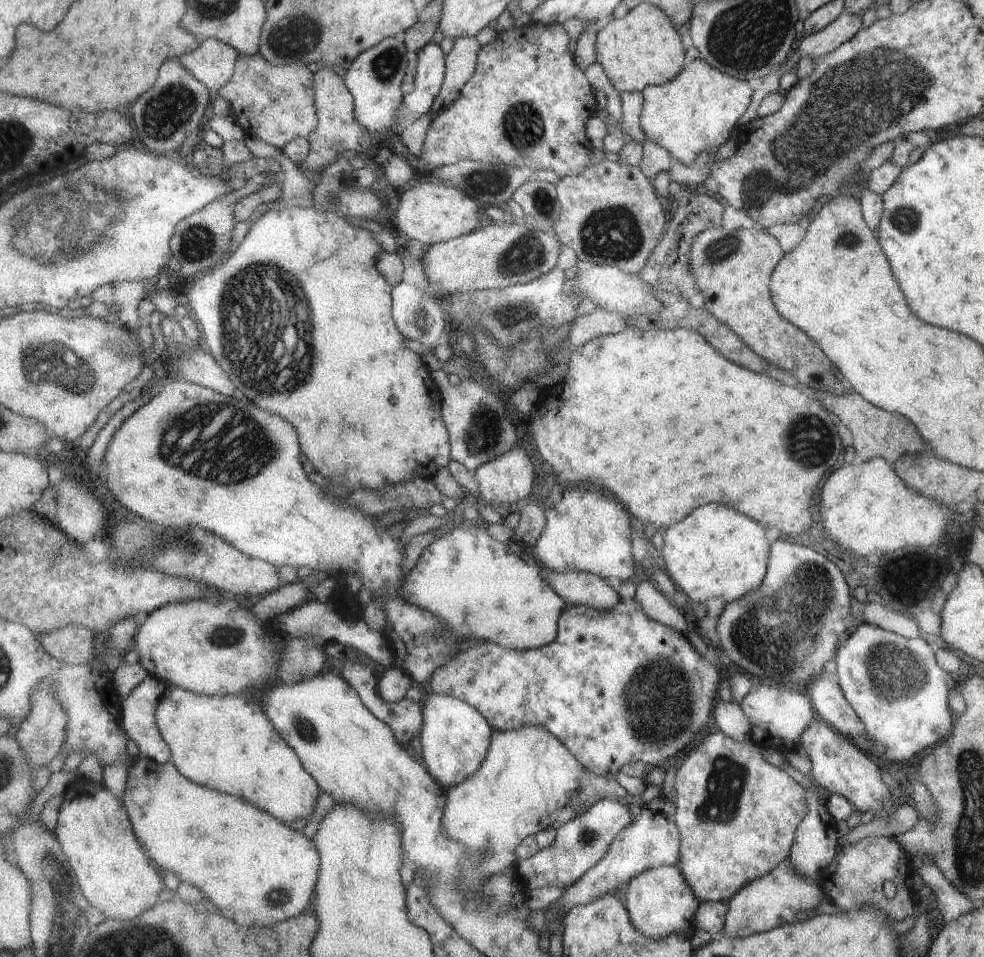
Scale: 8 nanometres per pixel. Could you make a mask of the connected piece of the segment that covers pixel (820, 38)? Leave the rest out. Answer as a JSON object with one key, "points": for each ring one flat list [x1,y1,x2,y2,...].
{"points":[[842,12,821,30,805,35,800,47,796,49,797,54,811,60,822,57,853,38,859,29,861,29,861,14,848,15]]}

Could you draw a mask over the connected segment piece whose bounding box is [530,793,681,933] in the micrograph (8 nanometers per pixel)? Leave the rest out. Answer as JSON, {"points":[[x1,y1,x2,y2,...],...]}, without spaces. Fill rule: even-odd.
{"points":[[675,793,671,794,670,797,666,798,664,796,658,796,657,798,648,802,645,806,641,808,641,814,636,822,631,826,628,826,622,833,618,834,618,837,614,840,614,844,610,846,606,857,593,868,590,868,574,885,568,886,562,897,553,904,557,913,562,913,563,918,558,923,551,923,547,920,547,911,534,911,530,916,530,924,538,932,543,932,551,928,551,932,558,931,563,932,563,920,566,914,574,907,579,905,587,905,598,899,602,894,613,893,616,888,627,887,628,882,638,874,641,874,647,869,652,869,661,865,677,865,680,861,680,830,678,829,676,823,676,805]]}

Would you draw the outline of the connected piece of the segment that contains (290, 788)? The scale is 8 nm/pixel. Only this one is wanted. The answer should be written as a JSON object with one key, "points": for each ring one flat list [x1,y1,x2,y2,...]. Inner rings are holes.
{"points":[[170,685,160,704,156,712,159,730,173,750,175,766,179,766,187,778,247,802,257,800,261,810,275,814,281,822,313,820,323,791,253,698,243,694,229,698,199,696]]}

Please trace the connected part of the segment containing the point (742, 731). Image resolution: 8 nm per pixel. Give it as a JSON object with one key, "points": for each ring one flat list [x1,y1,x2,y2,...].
{"points":[[734,701,715,703,714,718,717,728,737,742,750,738,750,724,740,706]]}

